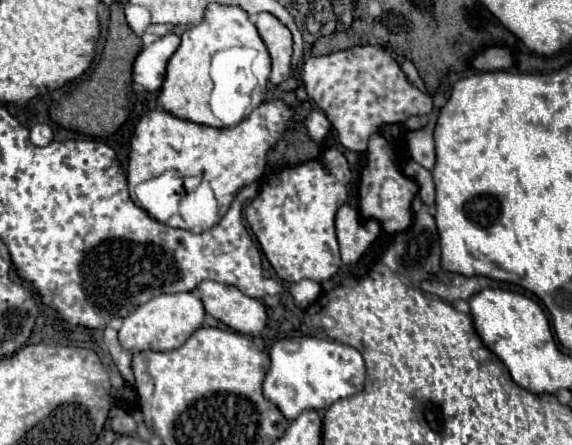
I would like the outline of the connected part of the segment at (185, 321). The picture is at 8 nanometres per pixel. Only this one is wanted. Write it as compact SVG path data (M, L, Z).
M172 293L152 297L148 303L140 305L128 317L118 331L120 345L130 351L168 351L180 347L202 323L204 323L204 303L196 293Z

